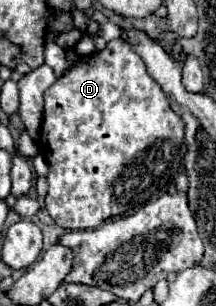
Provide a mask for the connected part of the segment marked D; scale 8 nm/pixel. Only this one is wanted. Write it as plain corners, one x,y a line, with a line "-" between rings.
110,40
106,44
104,50
94,52
94,56
84,56
78,62
74,62
64,76
60,76
48,90
46,90
46,114
42,120
42,128
40,128
40,136
38,136
38,150
40,154
46,158
46,164
50,168
48,172
48,194
46,194
46,210
50,212
50,216
54,218
54,222
66,230
86,230
86,228
96,228
100,226
104,220
108,220
110,216
120,216
120,214
132,214
136,212
144,202
148,202
152,196
160,194
166,190
166,186
172,182
172,178
180,172
182,168
182,158
186,154
186,142
184,142
184,122
182,118
170,108
166,94
162,92
162,88
158,86
158,82
154,82
154,78
150,78
150,74
146,72
144,62
138,58
138,54
134,54
130,50
130,46
126,46
126,42
122,40

